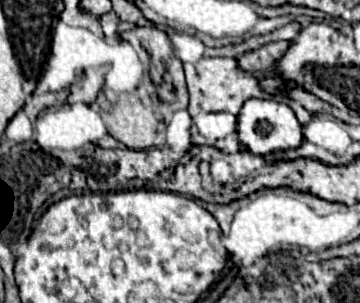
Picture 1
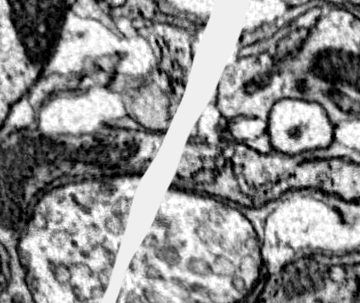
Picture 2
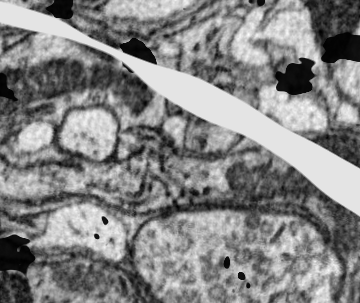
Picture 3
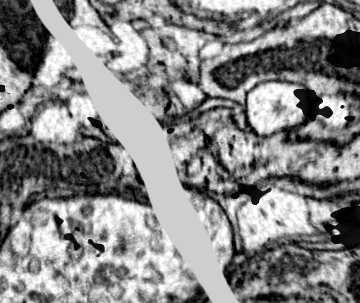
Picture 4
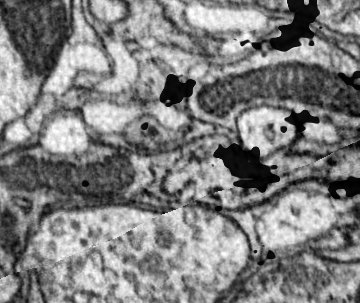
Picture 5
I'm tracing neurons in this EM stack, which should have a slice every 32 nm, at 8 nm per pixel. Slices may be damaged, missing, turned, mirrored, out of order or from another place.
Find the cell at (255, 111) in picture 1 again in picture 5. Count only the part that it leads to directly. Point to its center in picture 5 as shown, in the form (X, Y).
(264, 131)

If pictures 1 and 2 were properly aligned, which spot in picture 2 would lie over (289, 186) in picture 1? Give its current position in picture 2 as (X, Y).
(315, 188)

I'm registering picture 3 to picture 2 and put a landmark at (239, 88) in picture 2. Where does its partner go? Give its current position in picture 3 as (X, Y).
(146, 97)

